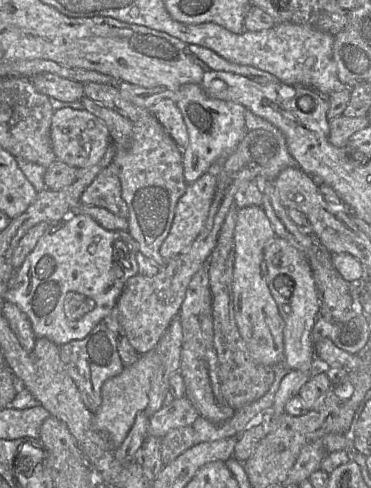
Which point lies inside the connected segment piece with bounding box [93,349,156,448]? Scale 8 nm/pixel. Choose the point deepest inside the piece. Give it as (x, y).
(124, 396)

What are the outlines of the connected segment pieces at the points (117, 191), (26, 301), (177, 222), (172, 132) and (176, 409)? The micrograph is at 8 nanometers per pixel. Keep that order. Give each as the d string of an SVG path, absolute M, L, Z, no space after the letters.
M113 162L87 186L81 196L81 203L105 208L119 217L128 219L129 211L122 198L118 168Z
M73 212L64 220L50 225L42 235L10 280L4 301L17 305L27 315L36 338L47 338L60 347L84 339L116 307L128 279L139 274L133 253L121 254L119 251L119 259L115 259L114 243L117 239L115 231L103 228L88 215Z
M216 161L199 179L188 184L179 199L172 227L160 247L160 254L166 262L185 252L203 229L222 161Z
M162 99L151 108L151 113L182 150L187 146L189 135L183 116L170 99Z
M186 396L174 399L150 417L148 435L163 438L172 429L192 426L199 416Z

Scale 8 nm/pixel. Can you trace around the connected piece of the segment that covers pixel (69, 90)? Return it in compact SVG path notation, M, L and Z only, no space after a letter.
M42 73L30 80L38 92L62 102L81 101L85 96L85 83L62 78L53 73Z

